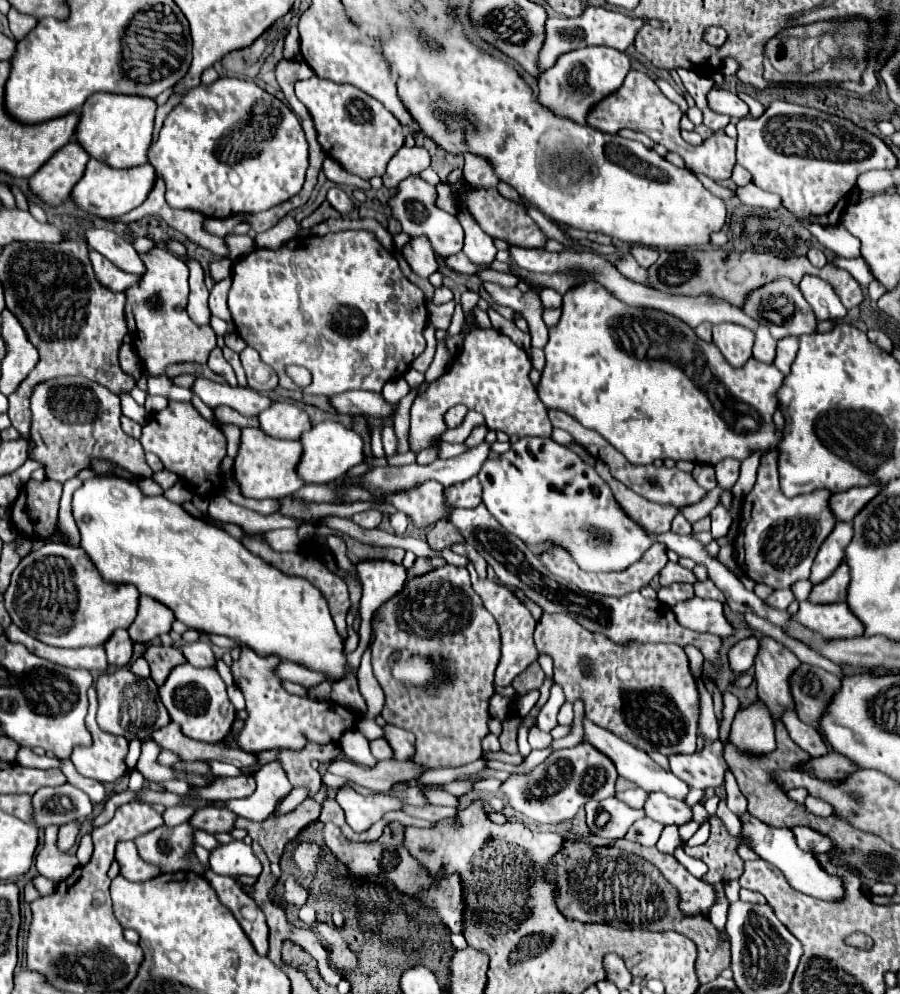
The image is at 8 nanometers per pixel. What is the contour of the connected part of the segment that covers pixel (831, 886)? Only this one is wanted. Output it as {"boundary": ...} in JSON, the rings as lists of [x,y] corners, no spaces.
{"boundary":[[[744,812],[740,814],[740,822],[742,822],[742,836],[750,842],[750,848],[766,862],[770,862],[772,866],[776,866],[784,876],[786,880],[800,892],[804,894],[810,894],[814,898],[822,898],[822,900],[840,900],[844,896],[844,884],[822,872],[822,866],[814,860],[814,856],[810,852],[802,852],[796,844],[796,838],[794,838],[794,832],[790,828],[776,828],[776,826],[770,826],[762,820],[758,820],[756,816],[752,816],[750,812]]]}

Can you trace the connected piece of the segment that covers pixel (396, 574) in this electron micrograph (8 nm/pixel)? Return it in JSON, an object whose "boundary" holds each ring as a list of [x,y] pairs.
{"boundary":[[[366,560],[362,564],[356,564],[360,580],[362,580],[362,604],[360,604],[360,627],[358,648],[346,656],[346,662],[352,664],[348,668],[358,670],[362,652],[366,650],[366,644],[370,640],[371,618],[390,598],[394,598],[398,592],[402,592],[406,584],[406,570],[400,564],[390,564],[388,560]]]}

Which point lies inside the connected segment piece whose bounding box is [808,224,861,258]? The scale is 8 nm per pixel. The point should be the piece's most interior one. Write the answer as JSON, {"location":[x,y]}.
{"location":[838,239]}

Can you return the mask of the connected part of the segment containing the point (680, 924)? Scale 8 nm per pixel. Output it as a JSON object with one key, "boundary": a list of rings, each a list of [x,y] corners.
{"boundary":[[[568,838],[562,850],[550,858],[548,880],[556,886],[556,906],[570,918],[584,924],[610,924],[620,930],[674,930],[698,946],[698,960],[712,960],[716,974],[730,966],[730,944],[722,942],[720,932],[702,916],[682,914],[678,908],[678,890],[666,882],[656,866],[640,856],[628,856],[626,850],[594,846],[580,838]]]}

